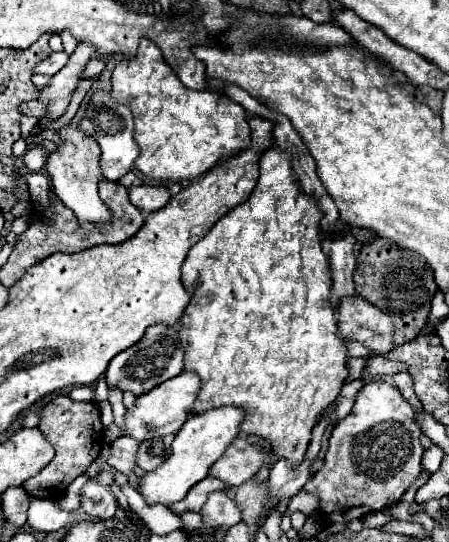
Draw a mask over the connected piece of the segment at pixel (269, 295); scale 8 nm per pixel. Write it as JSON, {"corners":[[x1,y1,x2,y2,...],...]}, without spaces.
{"corners":[[277,145,269,147,259,157,259,179,257,179,257,185,255,185,253,193,249,195,249,199,243,201,241,205,237,205,235,209,231,209,225,217,221,217,211,227,211,231,197,245,191,247,187,259,181,267,183,285,191,293,191,301,181,317,181,321,183,321,181,343,185,349,185,369,195,371,201,377,201,391,195,401,193,413,203,413,207,409,215,409,215,407,223,407,223,405,241,407,247,411,245,423,241,423,243,433,259,435,259,437,271,441,271,447,277,457,285,457,291,463,301,463,303,455,307,451,309,439,311,439,311,427,313,427,315,419,319,419,319,415,323,413,323,407,327,407,329,403,333,403,337,399,337,395,347,379,345,363,347,363,349,355,347,355,345,339,341,339,337,335,337,319,333,315,333,307,329,301,333,281,331,281,331,271,329,271,329,257,323,253,321,239,319,239,319,221,323,219,323,211,319,209,317,199,313,195,307,195,301,191,301,185,293,177,291,159,293,159,293,153,289,149,281,149]]}

